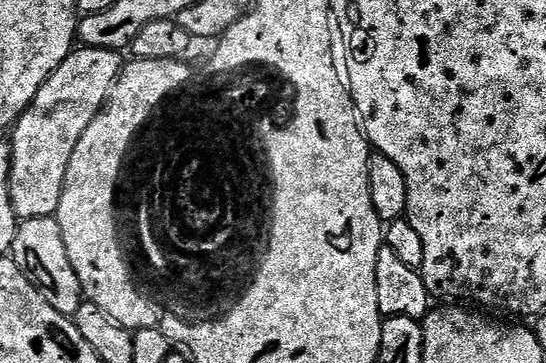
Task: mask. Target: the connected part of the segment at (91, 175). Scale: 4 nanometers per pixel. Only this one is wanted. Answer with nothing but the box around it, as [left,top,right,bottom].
[54,60,194,332]

